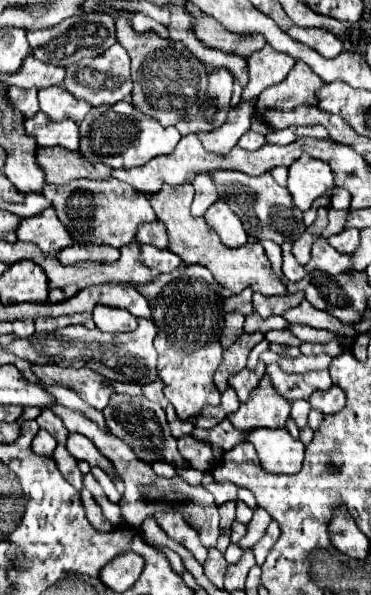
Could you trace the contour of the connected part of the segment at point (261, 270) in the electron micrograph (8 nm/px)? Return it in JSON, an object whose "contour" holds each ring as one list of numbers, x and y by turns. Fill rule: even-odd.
{"contour":[[184,183,180,187,164,187,160,193,150,197,150,203,156,211,156,217,160,221,164,221,166,229,168,229,168,249,176,255,180,255,184,265,204,265,212,271,214,279,230,289,232,293,242,293,246,287,252,287,258,293,264,295,284,295,286,287,284,283,276,277,276,273,270,267,270,261,264,253,264,247,254,241,254,243,246,243,238,249,230,249,226,245,222,245,222,241,216,237,214,231,208,231,208,225,202,217,192,217,190,215,190,203,194,197,194,187]]}

